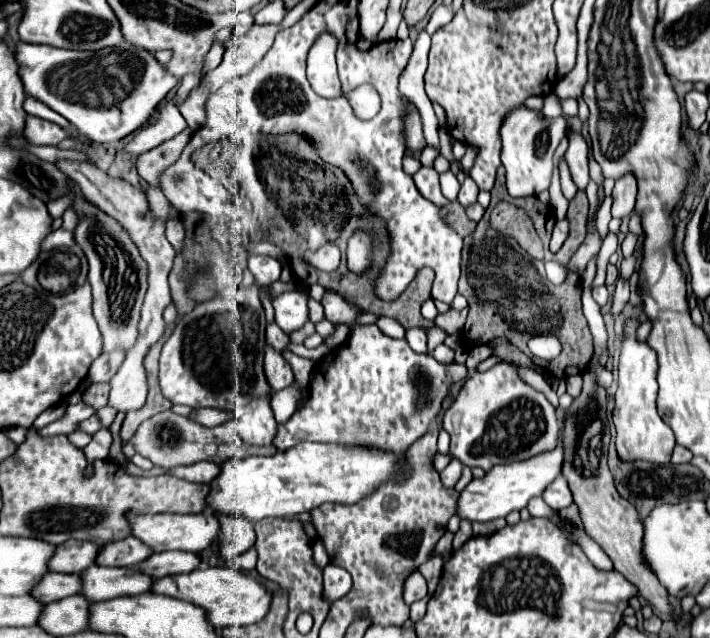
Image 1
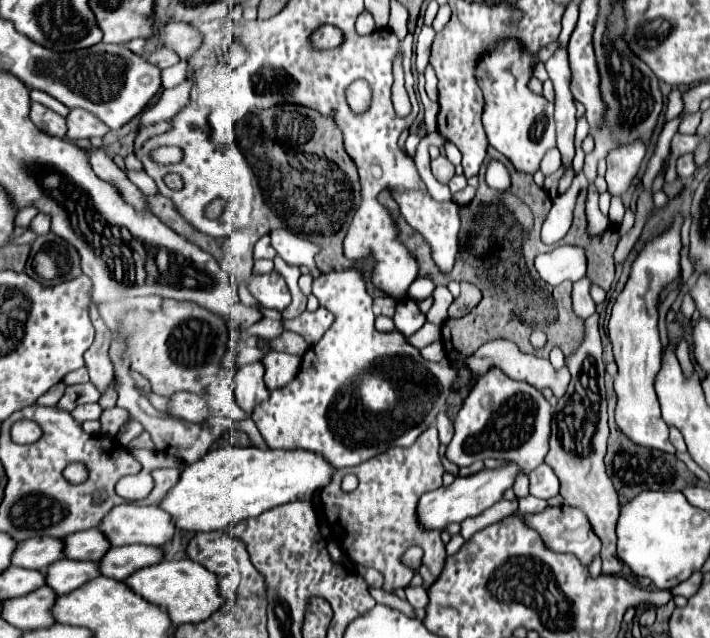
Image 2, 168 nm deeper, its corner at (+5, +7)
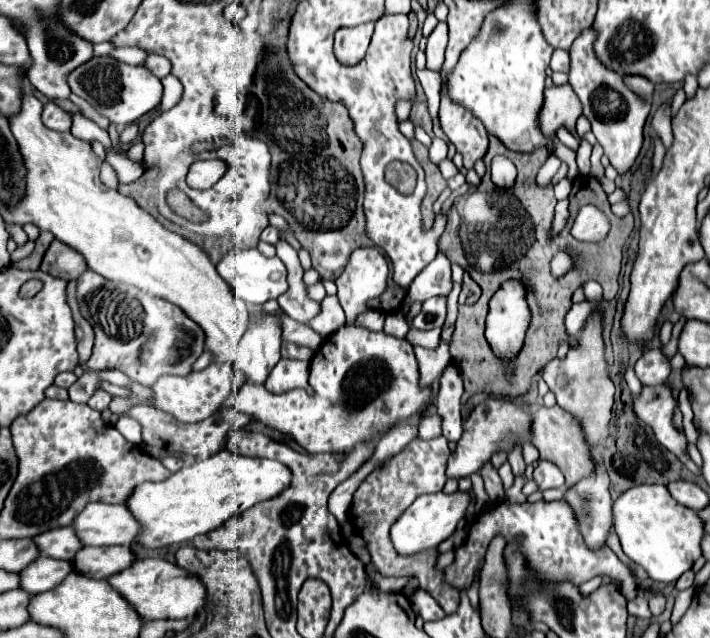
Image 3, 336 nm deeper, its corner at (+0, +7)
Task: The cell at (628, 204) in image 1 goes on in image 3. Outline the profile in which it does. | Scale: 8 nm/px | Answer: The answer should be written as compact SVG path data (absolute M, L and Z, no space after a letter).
M588 27L588 29L582 31L582 35L570 47L572 65L570 65L570 75L568 77L570 77L572 89L576 91L580 103L582 103L582 109L584 109L586 119L592 123L592 133L596 135L598 143L602 145L604 155L608 155L610 165L618 171L618 175L624 175L626 171L630 171L630 167L636 163L636 157L640 155L640 149L642 149L642 143L644 143L642 129L644 129L644 123L646 123L648 113L650 113L650 103L638 99L638 95L634 95L624 85L622 77L616 75L616 71L608 71L608 67L604 67L604 63L600 63L600 59L596 59L596 53L594 53L592 43L596 43L596 29L594 27Z

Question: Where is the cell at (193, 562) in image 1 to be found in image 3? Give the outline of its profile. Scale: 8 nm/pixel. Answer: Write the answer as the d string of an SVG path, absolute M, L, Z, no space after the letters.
M84 547L78 551L74 563L76 571L94 579L104 579L116 575L130 567L136 561L136 555L130 547Z

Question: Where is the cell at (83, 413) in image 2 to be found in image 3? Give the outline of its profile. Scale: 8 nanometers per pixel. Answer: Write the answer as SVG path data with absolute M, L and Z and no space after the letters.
M98 389L92 397L90 397L90 401L88 401L88 405L92 407L92 409L96 409L96 411L104 411L104 409L108 409L108 405L110 405L110 401L112 401L112 397L110 397L110 393L106 393L106 391L102 391L102 389Z

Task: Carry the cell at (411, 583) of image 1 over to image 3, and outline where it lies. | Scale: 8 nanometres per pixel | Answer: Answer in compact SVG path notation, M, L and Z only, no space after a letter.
M418 589L412 597L412 609L416 615L420 615L424 621L436 621L436 619L442 619L446 613L442 611L442 607L430 597L428 591L424 589Z

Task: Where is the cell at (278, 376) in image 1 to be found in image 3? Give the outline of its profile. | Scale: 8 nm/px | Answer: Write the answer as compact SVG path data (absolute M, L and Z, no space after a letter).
M280 359L278 365L268 375L264 387L270 393L284 393L296 387L306 387L306 383L308 383L308 363L306 361Z

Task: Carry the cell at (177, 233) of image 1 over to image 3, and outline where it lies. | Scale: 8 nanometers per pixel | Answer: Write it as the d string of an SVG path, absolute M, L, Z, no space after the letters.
M102 163L102 173L100 173L100 179L104 185L112 187L112 189L118 189L120 187L120 181L118 181L118 175L116 171L108 165L108 163Z

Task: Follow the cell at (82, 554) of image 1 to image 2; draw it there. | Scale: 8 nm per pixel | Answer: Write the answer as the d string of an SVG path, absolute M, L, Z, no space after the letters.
M25 539L11 555L11 565L45 571L55 559L63 559L61 539Z

